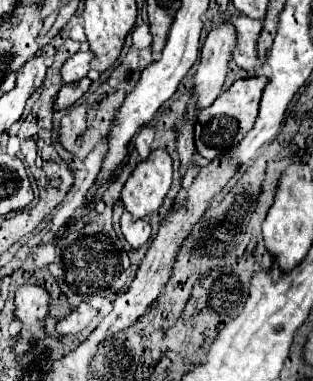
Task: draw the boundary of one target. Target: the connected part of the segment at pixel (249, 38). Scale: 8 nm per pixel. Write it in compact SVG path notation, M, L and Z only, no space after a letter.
M245 16L237 18L233 24L237 28L237 48L233 52L233 60L239 68L255 74L267 62L265 58L257 58L257 38L263 30L263 24Z

